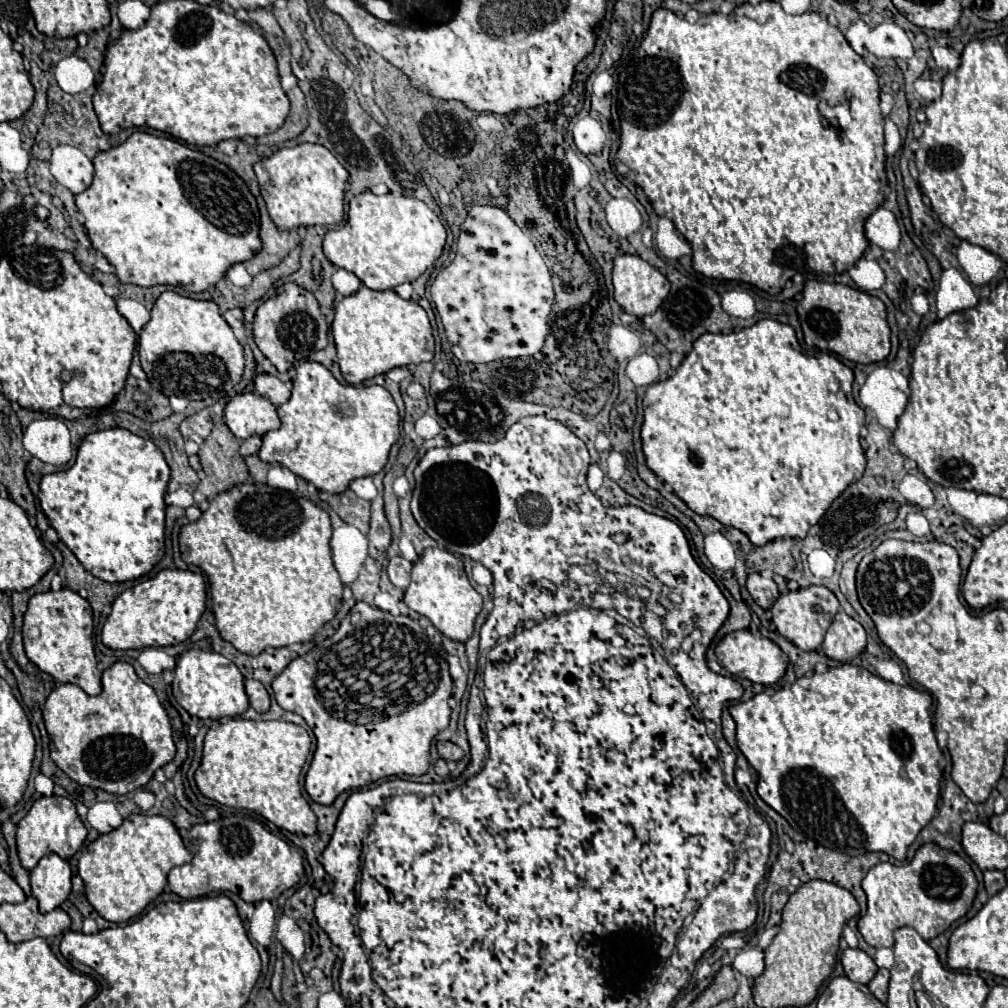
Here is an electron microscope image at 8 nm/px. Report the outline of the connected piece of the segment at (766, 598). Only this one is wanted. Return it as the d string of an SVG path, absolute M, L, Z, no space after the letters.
M750 574L748 582L746 582L746 588L748 588L750 596L754 598L754 602L764 610L768 610L776 602L776 598L780 596L774 580L764 578L762 574Z

